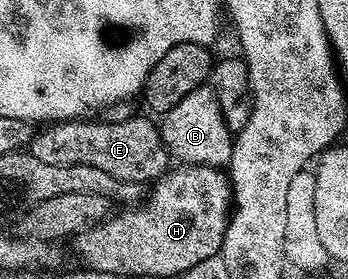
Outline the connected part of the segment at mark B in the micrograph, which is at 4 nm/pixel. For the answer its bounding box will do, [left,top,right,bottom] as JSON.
[161,85,233,169]

